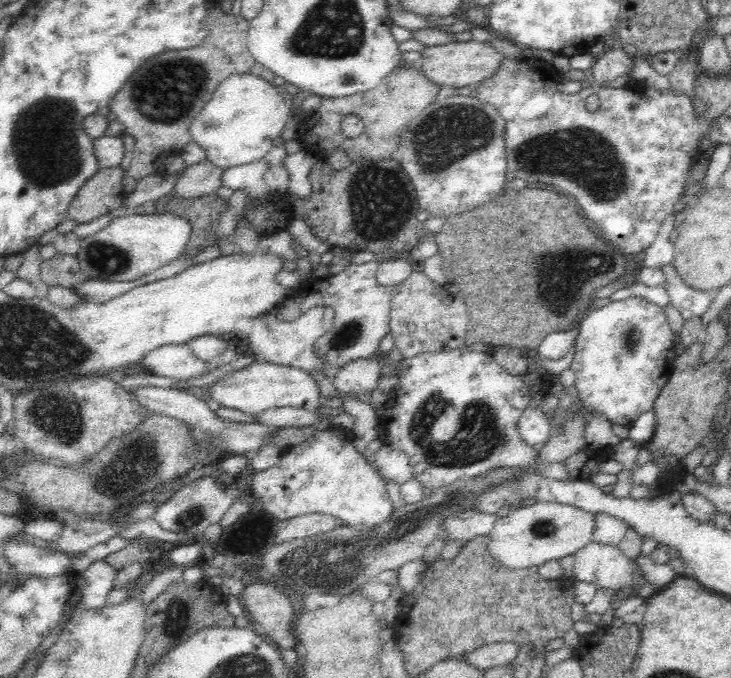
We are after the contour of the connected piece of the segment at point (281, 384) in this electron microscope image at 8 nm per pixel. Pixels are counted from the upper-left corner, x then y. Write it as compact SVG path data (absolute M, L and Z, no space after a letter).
M260 359L212 383L209 386L209 393L221 407L243 410L253 415L276 406L302 407L309 411L316 411L320 405L318 385L312 375L292 366L264 362Z

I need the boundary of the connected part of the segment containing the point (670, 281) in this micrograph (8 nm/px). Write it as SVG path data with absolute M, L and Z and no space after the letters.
M671 264L660 266L667 282L669 302L677 308L684 320L700 318L711 304L712 293L688 286Z

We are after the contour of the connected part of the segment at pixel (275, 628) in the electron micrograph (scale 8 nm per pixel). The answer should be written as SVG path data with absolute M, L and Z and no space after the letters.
M260 579L246 584L246 588L240 594L240 601L247 616L250 616L261 633L275 644L280 650L288 648L298 648L299 642L292 634L292 602L278 592L276 588L268 586L268 584L260 584Z

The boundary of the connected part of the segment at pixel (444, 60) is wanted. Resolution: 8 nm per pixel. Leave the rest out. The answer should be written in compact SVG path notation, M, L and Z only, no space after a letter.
M450 42L440 46L430 46L420 52L421 59L416 63L428 80L438 86L452 86L462 88L472 86L490 78L500 70L500 63L505 58L492 46L482 42Z

